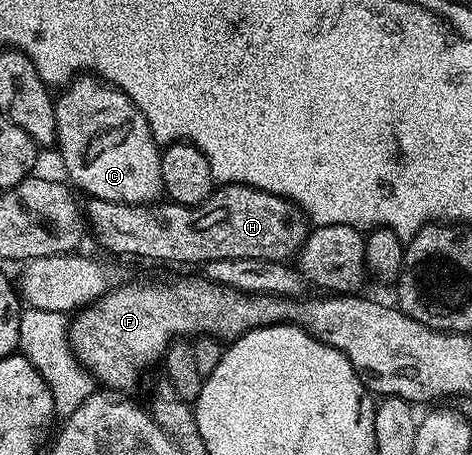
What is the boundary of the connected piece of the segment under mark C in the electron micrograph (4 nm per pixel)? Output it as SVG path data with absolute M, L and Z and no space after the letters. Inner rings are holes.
M79 75L62 86L63 93L54 98L55 140L63 169L68 173L70 184L76 190L84 189L87 197L116 201L126 205L150 205L164 196L161 179L161 146L153 131L141 115L141 111L114 85L94 75Z

